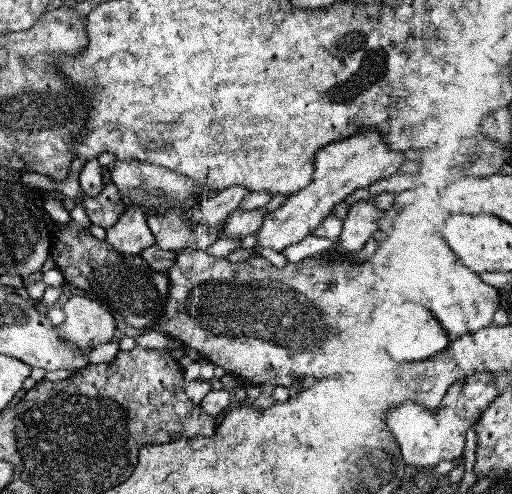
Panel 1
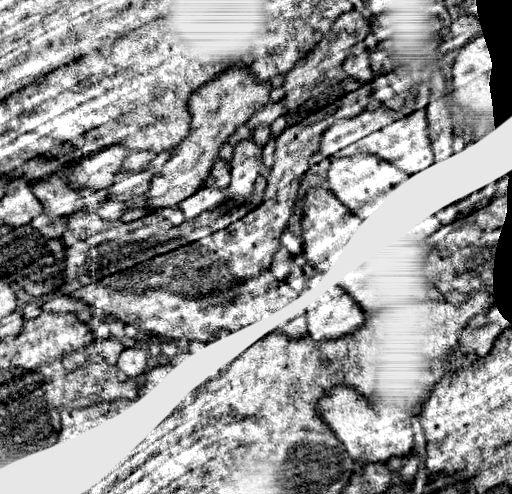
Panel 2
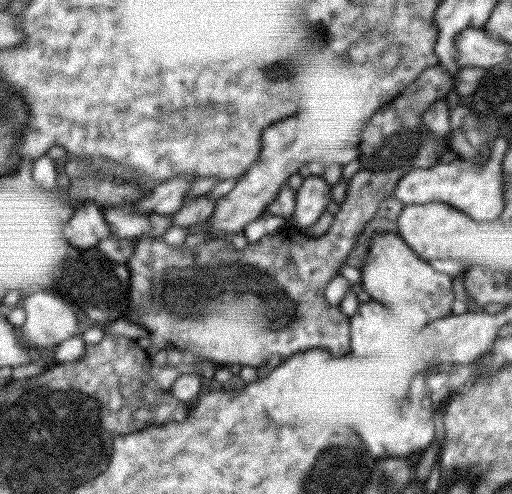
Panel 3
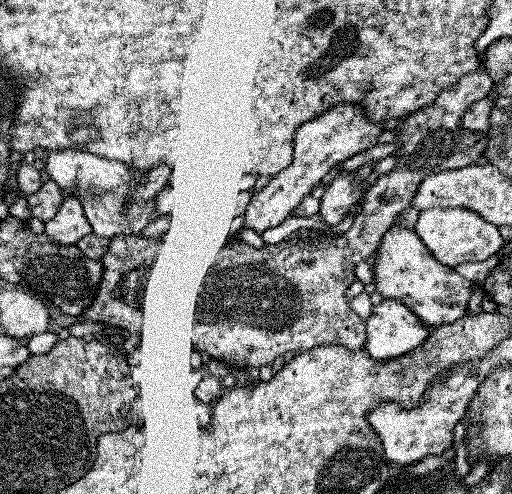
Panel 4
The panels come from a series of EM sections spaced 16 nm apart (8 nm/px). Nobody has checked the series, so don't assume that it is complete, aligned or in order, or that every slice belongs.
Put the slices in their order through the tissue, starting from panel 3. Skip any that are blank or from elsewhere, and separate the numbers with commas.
3, 2, 1, 4

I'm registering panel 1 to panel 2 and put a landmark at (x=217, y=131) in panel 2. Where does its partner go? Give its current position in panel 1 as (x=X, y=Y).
(x=336, y=187)

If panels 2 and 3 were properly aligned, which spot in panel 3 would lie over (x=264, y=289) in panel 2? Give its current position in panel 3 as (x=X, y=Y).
(x=316, y=313)

